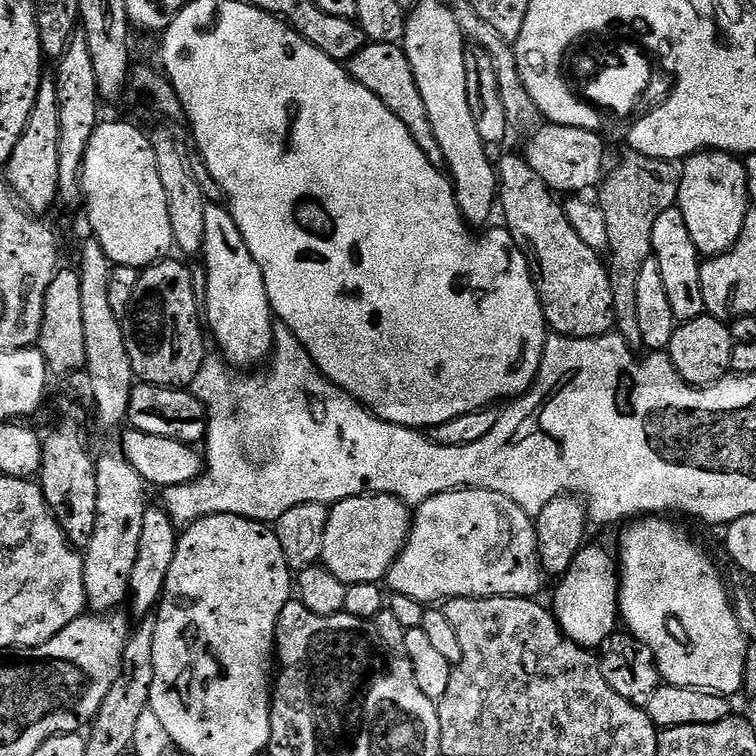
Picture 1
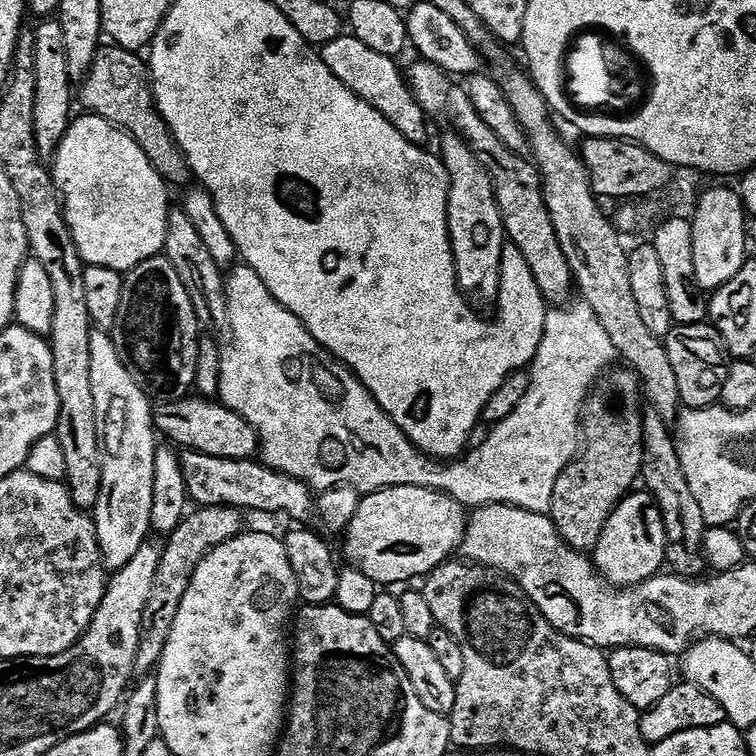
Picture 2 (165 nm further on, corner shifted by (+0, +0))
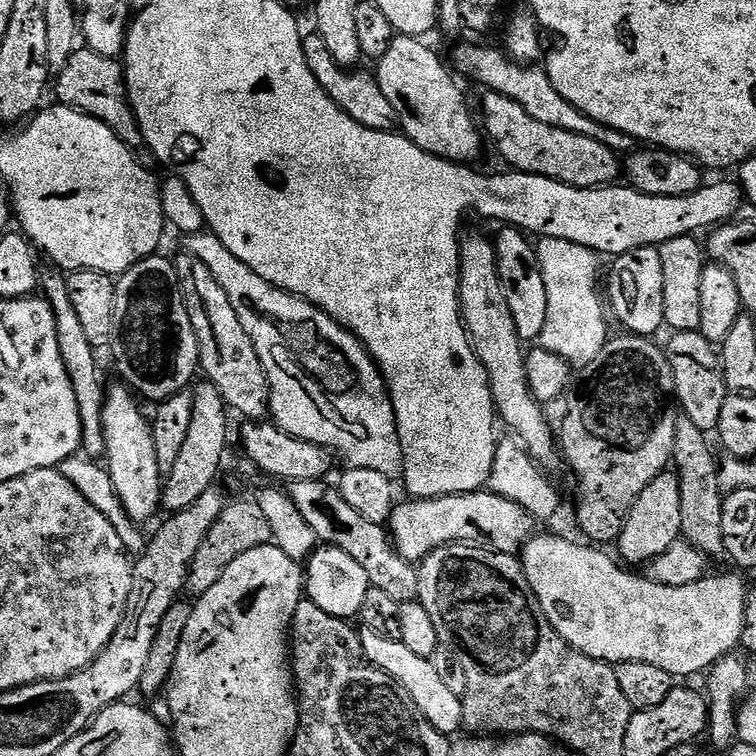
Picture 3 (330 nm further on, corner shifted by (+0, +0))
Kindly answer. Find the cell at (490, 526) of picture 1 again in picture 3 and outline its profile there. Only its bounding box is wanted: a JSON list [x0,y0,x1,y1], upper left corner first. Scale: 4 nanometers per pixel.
[522,535,749,678]

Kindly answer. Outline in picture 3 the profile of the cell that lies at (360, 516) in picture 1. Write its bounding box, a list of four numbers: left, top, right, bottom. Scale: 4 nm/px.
[390,490,534,562]

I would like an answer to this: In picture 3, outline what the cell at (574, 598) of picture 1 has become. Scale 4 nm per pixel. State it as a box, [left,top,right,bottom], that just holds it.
[618,470,682,566]

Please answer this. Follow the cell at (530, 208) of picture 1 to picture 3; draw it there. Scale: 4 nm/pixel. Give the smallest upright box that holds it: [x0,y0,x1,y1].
[375,34,481,166]

